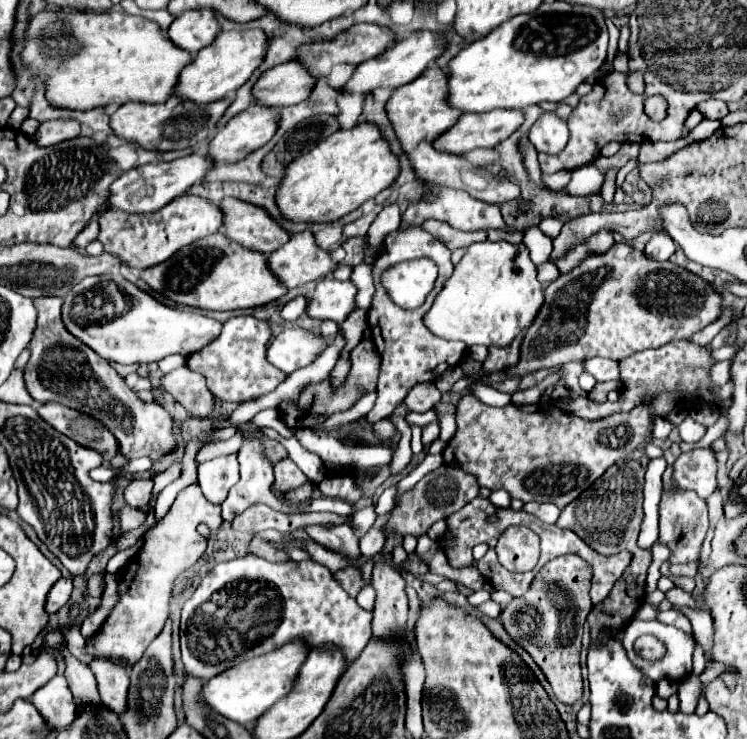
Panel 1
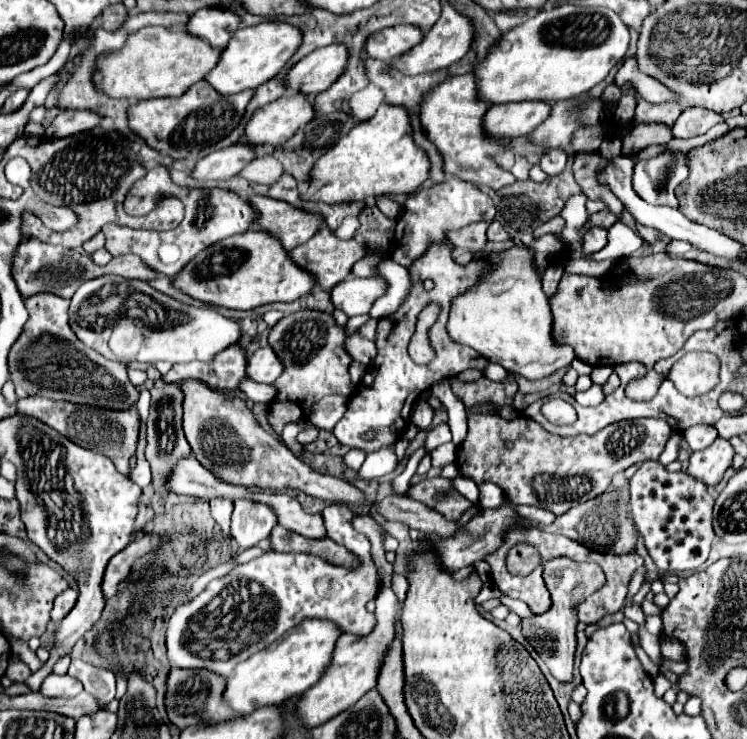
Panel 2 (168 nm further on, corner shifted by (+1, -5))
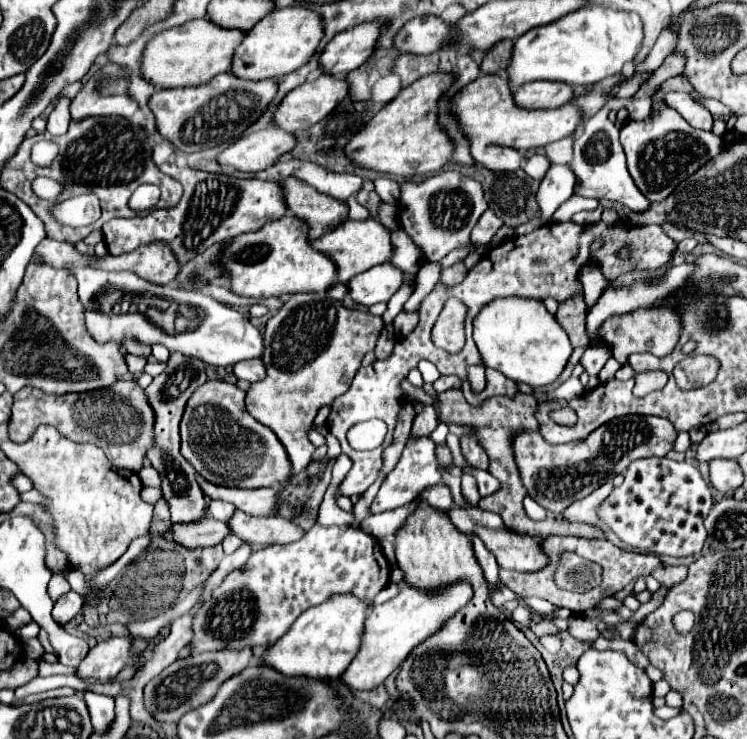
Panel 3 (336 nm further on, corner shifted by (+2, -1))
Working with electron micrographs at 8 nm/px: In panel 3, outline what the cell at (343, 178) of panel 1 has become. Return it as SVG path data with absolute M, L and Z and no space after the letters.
M433 73L401 89L393 101L351 137L343 149L347 159L359 169L397 175L401 179L417 179L441 171L451 159L453 143L437 123L437 101L451 83L451 75Z

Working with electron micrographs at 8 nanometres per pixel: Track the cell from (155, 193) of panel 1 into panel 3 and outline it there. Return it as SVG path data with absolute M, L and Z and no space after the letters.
M267 127L257 133L243 135L217 155L219 165L231 165L237 171L263 171L277 157L295 147L295 137L279 127Z

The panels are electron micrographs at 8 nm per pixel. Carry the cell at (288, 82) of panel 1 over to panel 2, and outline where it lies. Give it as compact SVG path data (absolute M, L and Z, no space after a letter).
M342 43L316 49L288 71L286 83L292 91L314 97L326 91L344 73L348 59L348 47Z

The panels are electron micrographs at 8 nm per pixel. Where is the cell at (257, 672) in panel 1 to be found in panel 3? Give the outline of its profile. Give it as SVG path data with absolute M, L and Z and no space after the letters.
M335 595L329 601L307 609L281 639L277 639L261 657L257 657L259 665L277 669L277 673L281 671L285 677L335 681L347 669L359 649L363 621L369 615L369 609L369 605L361 603L353 595Z

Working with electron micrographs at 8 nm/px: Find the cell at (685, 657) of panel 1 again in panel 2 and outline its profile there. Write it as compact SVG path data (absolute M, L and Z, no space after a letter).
M666 637L660 639L660 649L662 649L662 655L666 659L672 659L672 661L684 661L684 645L678 643L678 641L670 641Z

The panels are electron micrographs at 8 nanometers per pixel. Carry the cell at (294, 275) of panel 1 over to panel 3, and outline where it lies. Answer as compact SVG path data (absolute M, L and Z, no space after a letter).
M347 219L337 229L329 231L325 237L319 237L319 239L311 241L311 247L315 247L317 251L331 257L331 261L335 261L339 283L347 283L353 275L363 273L377 263L385 263L391 257L389 231L375 219L363 219L363 221Z

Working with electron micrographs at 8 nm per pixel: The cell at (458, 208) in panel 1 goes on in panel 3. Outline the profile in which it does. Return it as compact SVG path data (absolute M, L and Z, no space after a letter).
M449 169L419 183L405 181L401 185L399 223L421 249L425 261L439 261L451 249L471 243L469 233L487 207L481 183L461 175L457 169Z

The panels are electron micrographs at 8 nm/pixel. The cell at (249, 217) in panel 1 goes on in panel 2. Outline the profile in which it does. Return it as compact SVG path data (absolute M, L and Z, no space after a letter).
M252 195L250 201L254 201L254 209L258 209L258 213L262 213L262 217L258 217L258 225L262 229L278 235L288 251L306 243L308 239L312 239L314 233L324 223L322 215L296 209L290 203L280 201L280 199Z

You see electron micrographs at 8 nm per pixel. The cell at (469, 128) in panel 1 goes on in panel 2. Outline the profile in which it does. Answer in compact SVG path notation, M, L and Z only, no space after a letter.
M518 101L506 105L492 105L486 113L486 131L492 137L516 139L528 135L548 115L552 105L546 101Z

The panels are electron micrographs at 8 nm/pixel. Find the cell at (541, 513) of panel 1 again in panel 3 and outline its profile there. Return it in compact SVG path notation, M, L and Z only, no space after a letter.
M525 497L523 507L525 507L525 513L527 513L531 519L535 519L535 521L543 521L543 519L547 517L547 511L545 511L541 505L537 505L531 497Z

